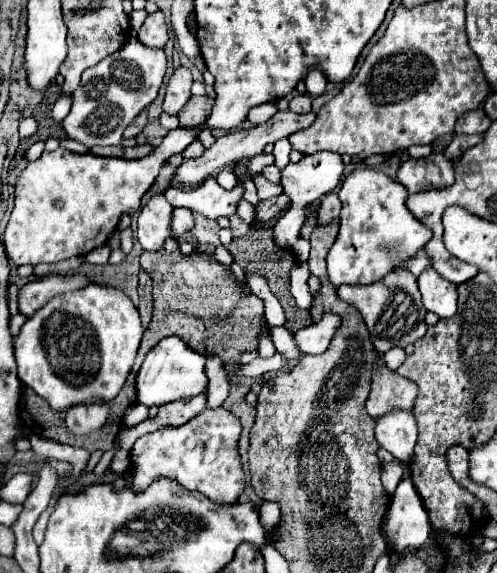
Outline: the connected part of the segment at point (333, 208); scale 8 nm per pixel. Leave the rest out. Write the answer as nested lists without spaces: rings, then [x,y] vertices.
[[[328,193],[322,197],[322,203],[316,211],[316,221],[318,221],[318,227],[324,227],[328,225],[328,221],[334,221],[338,215],[340,215],[340,199],[336,193]]]

